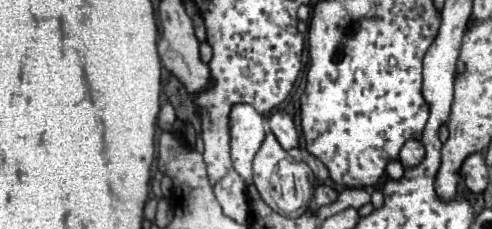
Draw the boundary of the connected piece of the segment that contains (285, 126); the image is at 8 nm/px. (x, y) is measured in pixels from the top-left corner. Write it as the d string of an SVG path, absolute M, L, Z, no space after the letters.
M272 112L268 122L270 122L272 134L276 136L276 140L280 142L280 146L284 150L292 150L298 146L298 132L296 132L296 126L288 114Z

